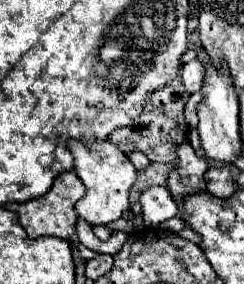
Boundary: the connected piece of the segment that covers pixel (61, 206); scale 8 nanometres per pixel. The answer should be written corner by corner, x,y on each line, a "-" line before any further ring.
62,173
56,177
52,189
48,195
40,197
40,199
32,199
28,203
16,205
16,213
18,213
18,221
24,227
24,231
28,233
28,237
36,239
42,235
54,235
60,239
72,239
76,235
76,221
78,221
78,213
74,211
74,205
78,199
82,199
82,195
86,193
84,183
76,177
76,173

